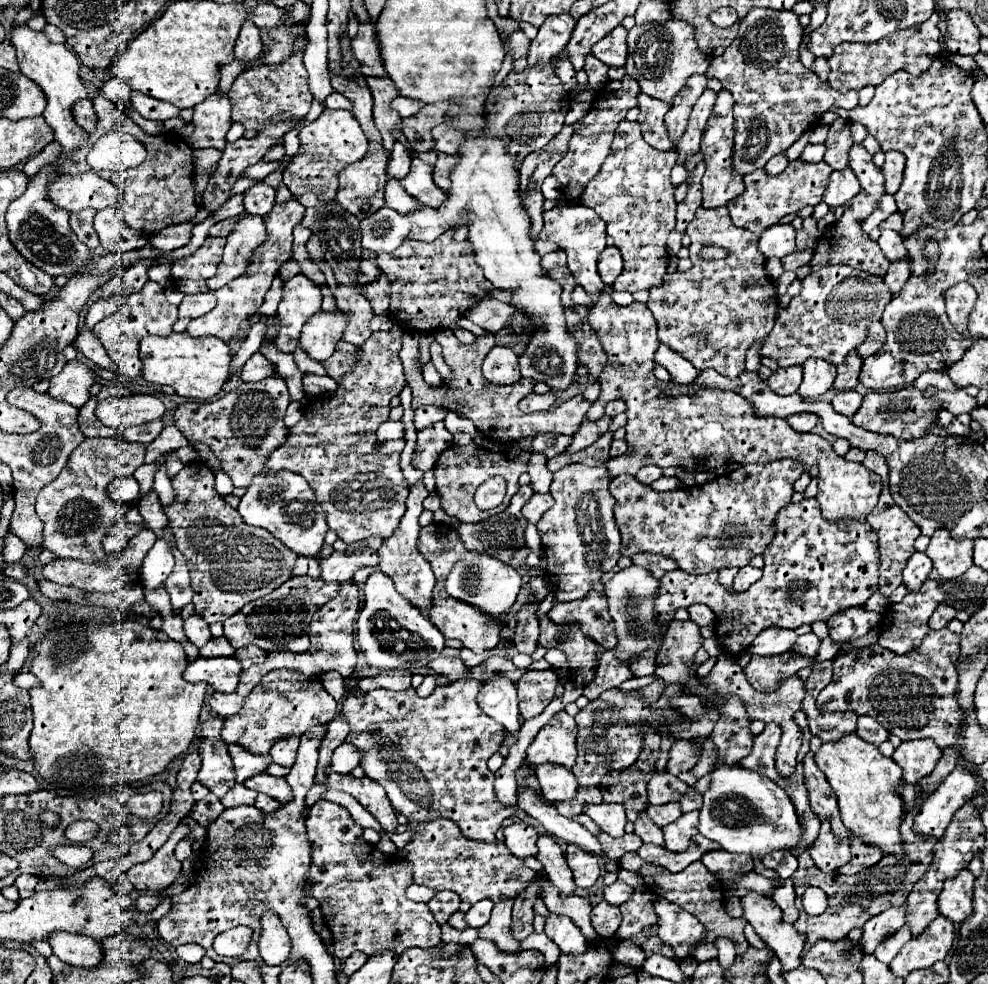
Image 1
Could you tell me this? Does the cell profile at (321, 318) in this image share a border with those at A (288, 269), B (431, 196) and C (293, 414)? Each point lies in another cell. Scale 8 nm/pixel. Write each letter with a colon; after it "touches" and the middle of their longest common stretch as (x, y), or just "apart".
A: apart
B: apart
C: apart

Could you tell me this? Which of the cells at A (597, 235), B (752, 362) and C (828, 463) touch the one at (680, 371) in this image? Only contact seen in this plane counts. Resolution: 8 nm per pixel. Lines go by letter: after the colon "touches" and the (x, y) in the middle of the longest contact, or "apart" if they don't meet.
A: apart
B: apart
C: touches (655, 352)

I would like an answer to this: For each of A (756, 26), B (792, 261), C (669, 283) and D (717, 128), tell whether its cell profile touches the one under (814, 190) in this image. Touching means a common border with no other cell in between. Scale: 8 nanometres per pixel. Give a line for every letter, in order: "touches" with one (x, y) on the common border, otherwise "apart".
A: touches (753, 170)
B: apart
C: touches (739, 226)
D: touches (738, 194)

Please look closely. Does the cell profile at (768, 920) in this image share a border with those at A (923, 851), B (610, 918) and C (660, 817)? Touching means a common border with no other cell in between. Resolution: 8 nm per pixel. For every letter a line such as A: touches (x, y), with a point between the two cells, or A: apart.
A: touches (801, 934)
B: apart
C: apart

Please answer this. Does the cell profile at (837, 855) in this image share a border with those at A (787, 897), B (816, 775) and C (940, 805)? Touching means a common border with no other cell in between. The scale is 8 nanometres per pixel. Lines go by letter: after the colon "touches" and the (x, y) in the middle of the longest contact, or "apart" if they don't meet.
A: apart
B: touches (832, 830)
C: apart

